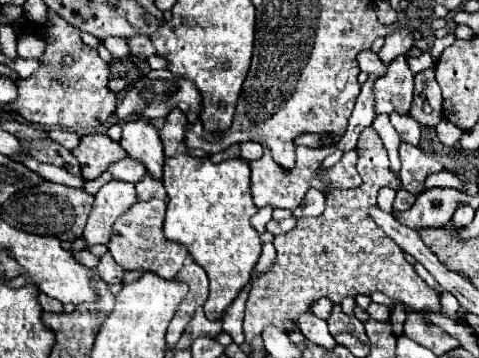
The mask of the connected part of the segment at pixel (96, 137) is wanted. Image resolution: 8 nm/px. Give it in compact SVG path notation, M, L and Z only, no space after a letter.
M102 132L80 136L80 144L72 150L72 154L78 158L82 166L82 178L86 180L98 178L102 172L106 172L108 164L118 162L126 156L122 146Z

